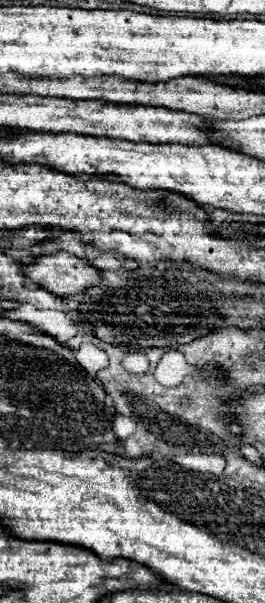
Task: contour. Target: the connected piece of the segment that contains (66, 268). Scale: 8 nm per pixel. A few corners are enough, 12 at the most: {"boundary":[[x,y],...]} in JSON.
{"boundary":[[66,251],[36,257],[24,275],[58,297],[100,283]]}

